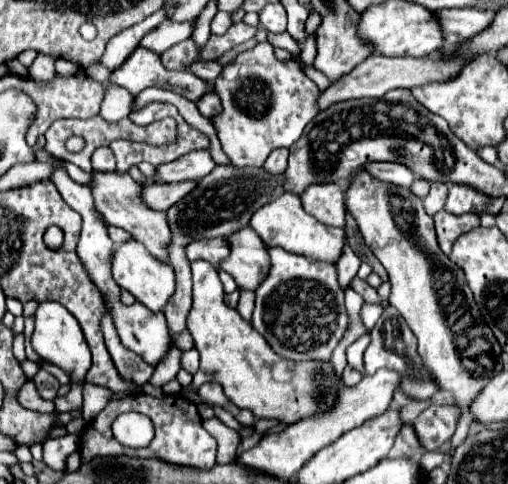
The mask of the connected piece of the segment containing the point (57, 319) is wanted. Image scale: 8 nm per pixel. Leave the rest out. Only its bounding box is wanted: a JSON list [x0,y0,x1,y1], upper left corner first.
[32,302,90,412]

